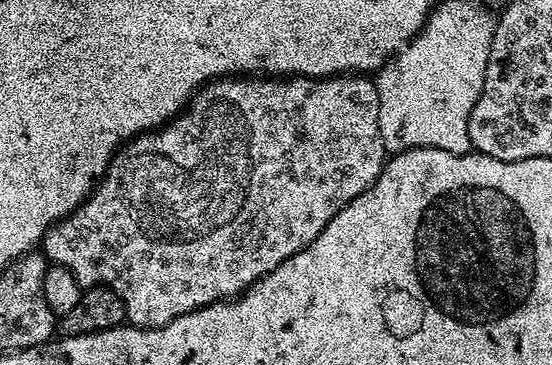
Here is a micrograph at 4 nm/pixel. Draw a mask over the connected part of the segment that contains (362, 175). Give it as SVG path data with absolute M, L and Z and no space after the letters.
M342 74L339 76L326 76L324 78L314 78L311 76L294 76L292 78L214 78L209 83L204 84L196 95L190 99L184 111L174 116L168 124L158 127L156 130L142 132L141 135L135 136L132 140L122 144L113 153L113 160L109 163L109 168L106 170L104 176L97 181L97 187L93 189L93 193L72 214L65 217L64 220L58 220L56 224L50 224L49 229L45 232L45 237L41 240L39 248L46 261L60 264L62 268L65 268L73 275L75 282L80 284L82 289L98 286L113 289L125 303L125 320L132 324L133 327L158 328L175 318L179 318L183 314L205 308L208 304L216 304L218 300L228 300L242 295L246 288L250 288L257 280L262 280L268 272L275 270L275 266L282 264L288 256L293 256L299 250L307 247L325 229L327 222L331 222L331 218L335 218L335 214L339 214L339 210L343 210L355 198L359 198L359 194L363 194L376 182L381 169L385 167L386 163L387 153L385 151L385 143L379 130L379 94L377 93L376 83L368 75Z

